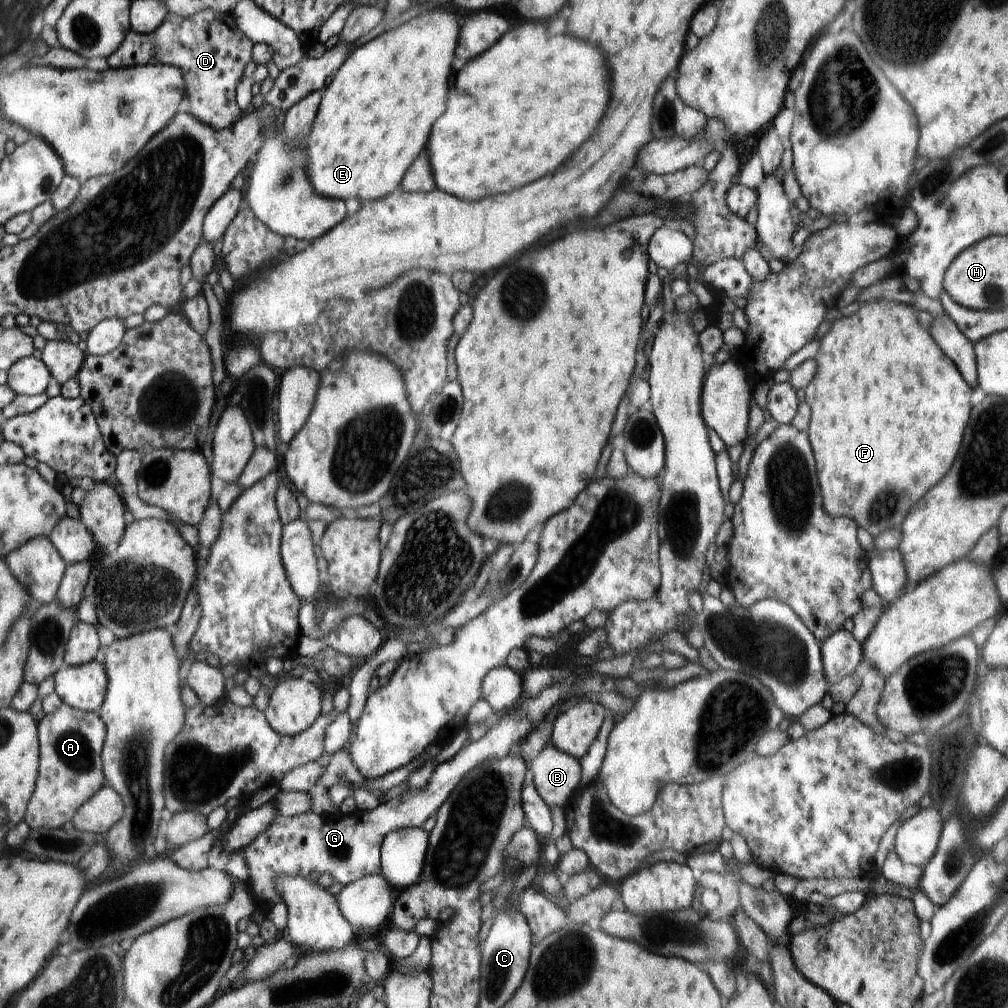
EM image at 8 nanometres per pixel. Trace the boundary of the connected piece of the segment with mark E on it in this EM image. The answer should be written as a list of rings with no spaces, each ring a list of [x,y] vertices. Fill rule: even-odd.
[[[435,8],[430,14],[422,14],[394,30],[384,31],[355,48],[352,55],[344,59],[324,88],[315,124],[305,140],[308,176],[316,192],[344,202],[356,199],[362,204],[363,201],[383,199],[400,188],[406,171],[424,150],[432,124],[444,114],[450,68],[458,42],[454,18],[440,14]]]

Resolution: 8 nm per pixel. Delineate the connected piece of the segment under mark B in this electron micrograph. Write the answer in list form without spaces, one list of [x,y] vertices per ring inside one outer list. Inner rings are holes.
[[[549,744],[529,763],[534,774],[533,785],[542,800],[551,809],[554,806],[564,808],[568,799],[580,788],[579,760]]]

